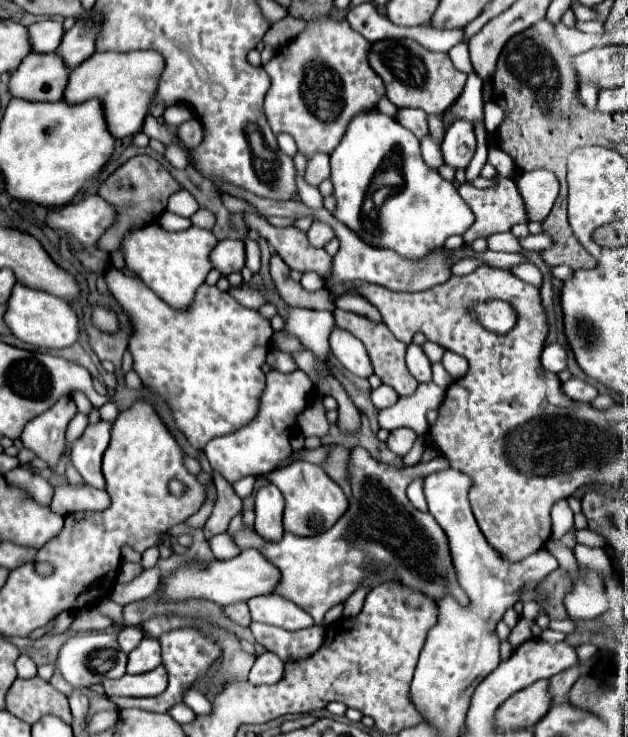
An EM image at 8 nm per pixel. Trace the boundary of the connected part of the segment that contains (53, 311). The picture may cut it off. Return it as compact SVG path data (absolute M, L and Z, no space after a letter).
M15 284L3 320L15 338L37 348L67 348L79 338L77 314L65 300L41 290L31 290L23 284Z

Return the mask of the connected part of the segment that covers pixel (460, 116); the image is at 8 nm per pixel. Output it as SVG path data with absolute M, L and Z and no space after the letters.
M469 74L467 84L455 104L443 112L443 122L451 126L457 120L467 120L473 126L483 122L483 80L477 74Z

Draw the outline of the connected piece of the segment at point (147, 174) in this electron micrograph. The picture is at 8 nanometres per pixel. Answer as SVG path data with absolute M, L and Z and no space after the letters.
M135 156L131 160L127 160L123 166L119 166L101 186L99 186L99 196L109 202L115 210L115 222L107 228L107 232L99 238L97 246L103 252L115 252L121 244L121 238L125 236L127 230L131 228L143 228L147 224L155 224L159 220L159 216L165 212L167 208L167 200L171 194L179 192L181 184L169 174L169 170L157 162L151 156Z

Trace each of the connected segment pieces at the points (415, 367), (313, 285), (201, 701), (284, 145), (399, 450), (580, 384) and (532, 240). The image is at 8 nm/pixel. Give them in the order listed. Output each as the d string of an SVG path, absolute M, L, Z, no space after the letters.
M407 346L407 368L417 382L431 380L431 362L419 346Z
M308 272L302 275L300 284L308 291L317 291L324 287L324 280L317 273Z
M189 688L189 690L185 692L183 702L185 702L195 714L199 714L199 716L211 714L211 702L209 702L201 692L197 692L197 690L193 690L193 688Z
M279 134L277 140L279 140L279 150L281 150L283 154L287 154L287 156L295 156L295 154L297 154L297 146L295 146L295 142L293 142L291 136Z
M401 427L390 432L386 444L391 451L403 457L409 452L416 439L417 434L413 430Z
M571 378L569 382L565 382L563 392L571 400L581 400L581 402L591 402L597 396L597 388L593 388L589 382L577 380L577 378Z
M537 234L537 236L527 236L527 238L521 238L519 240L521 242L521 246L525 248L525 250L549 250L549 248L553 248L553 238L549 236L549 234Z

